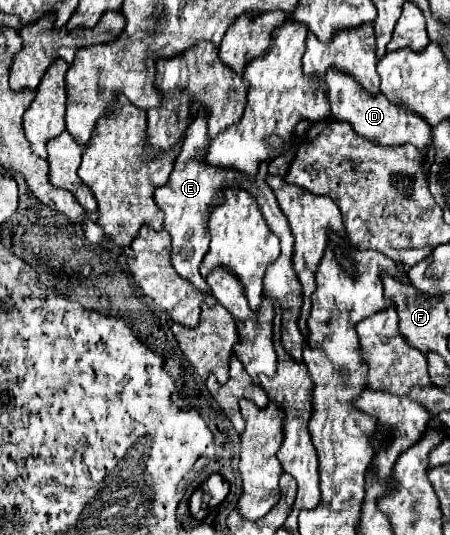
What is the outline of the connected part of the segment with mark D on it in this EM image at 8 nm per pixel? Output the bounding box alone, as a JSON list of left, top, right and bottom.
[324,68,432,150]

